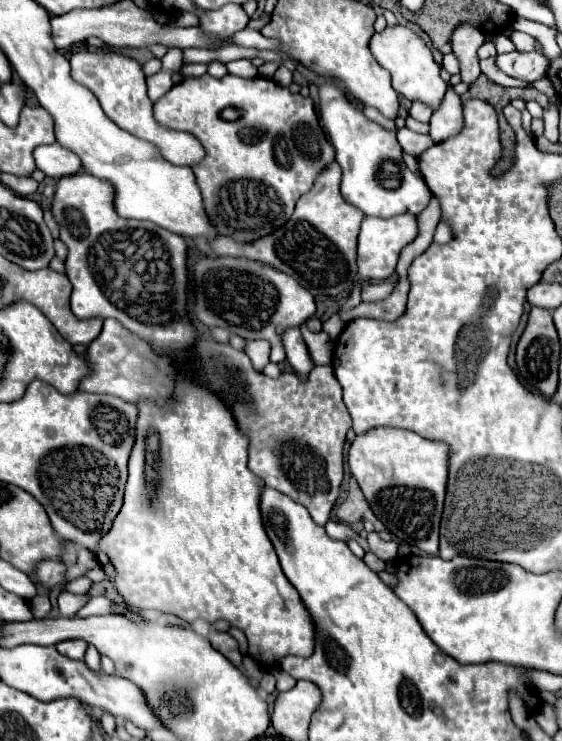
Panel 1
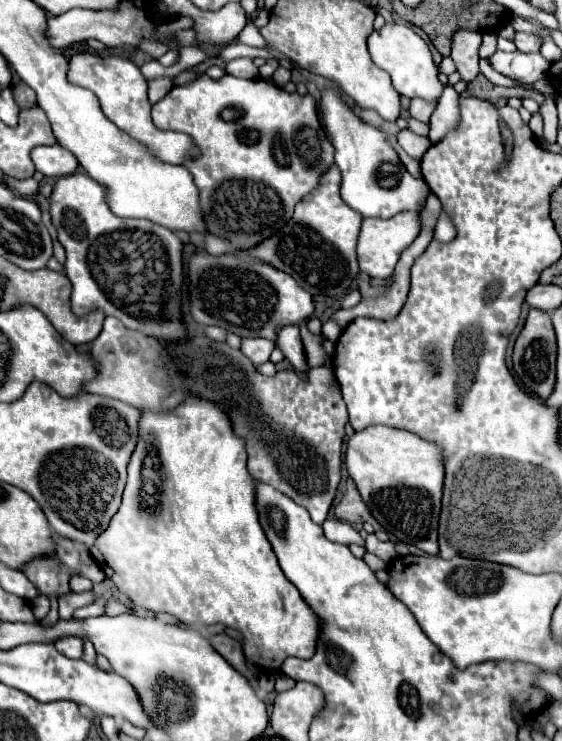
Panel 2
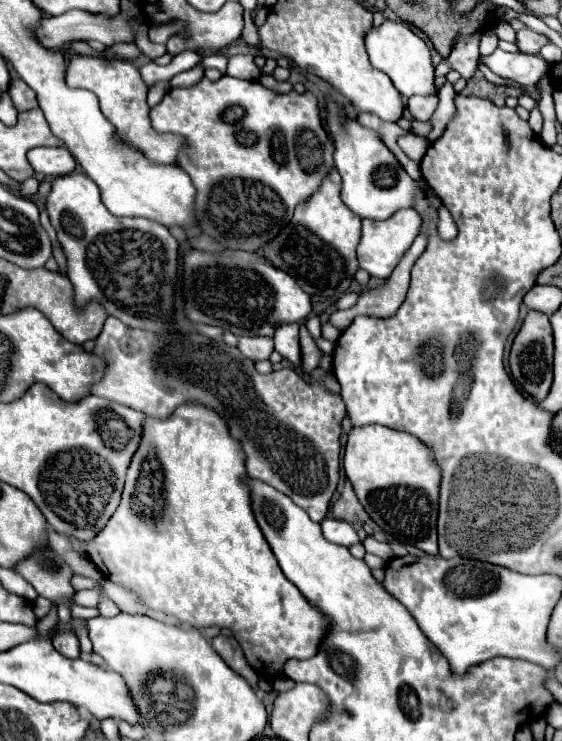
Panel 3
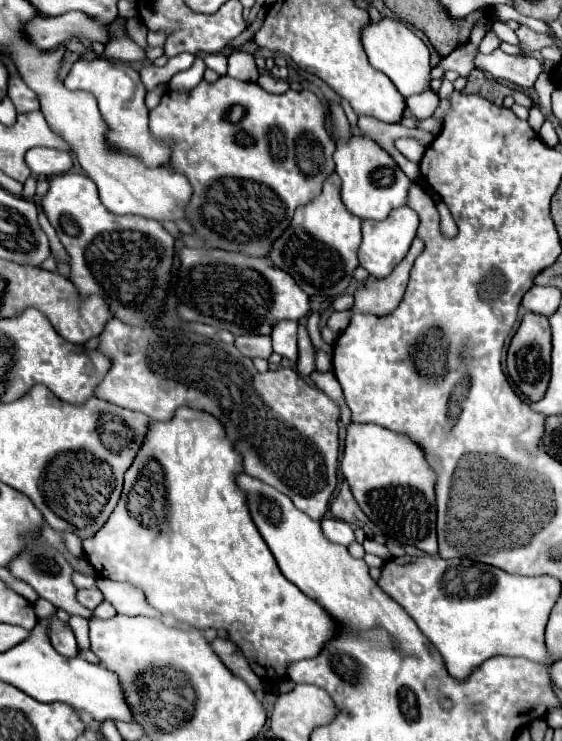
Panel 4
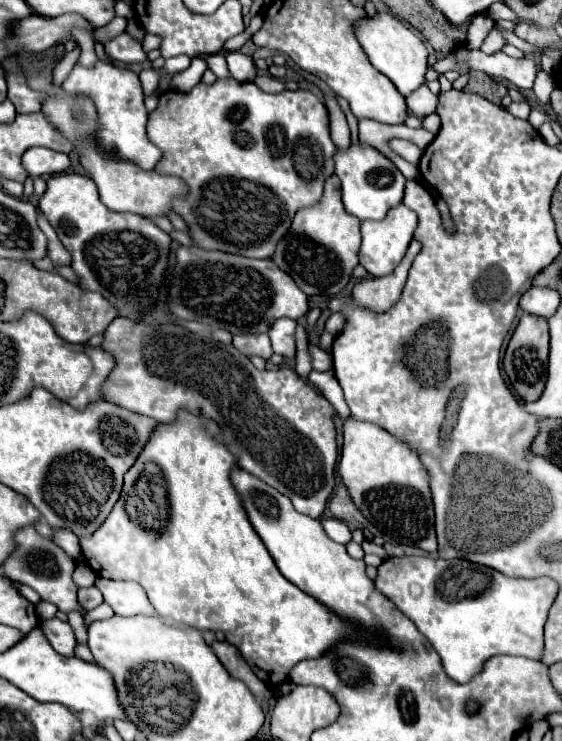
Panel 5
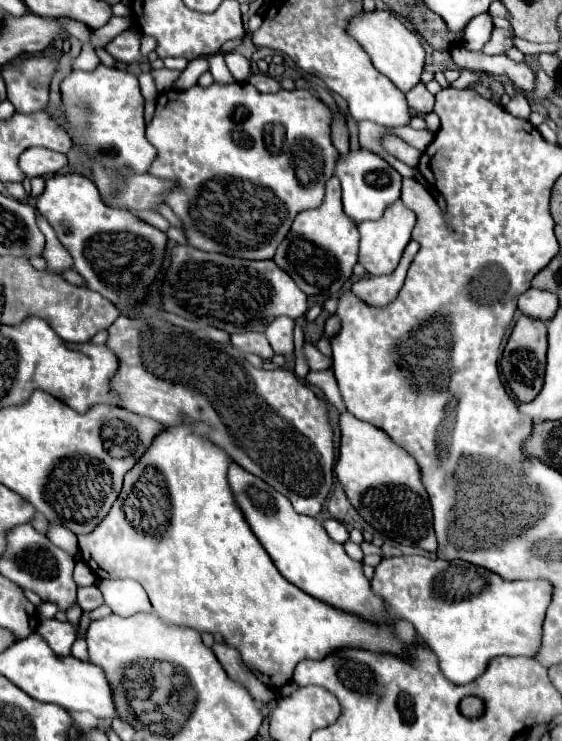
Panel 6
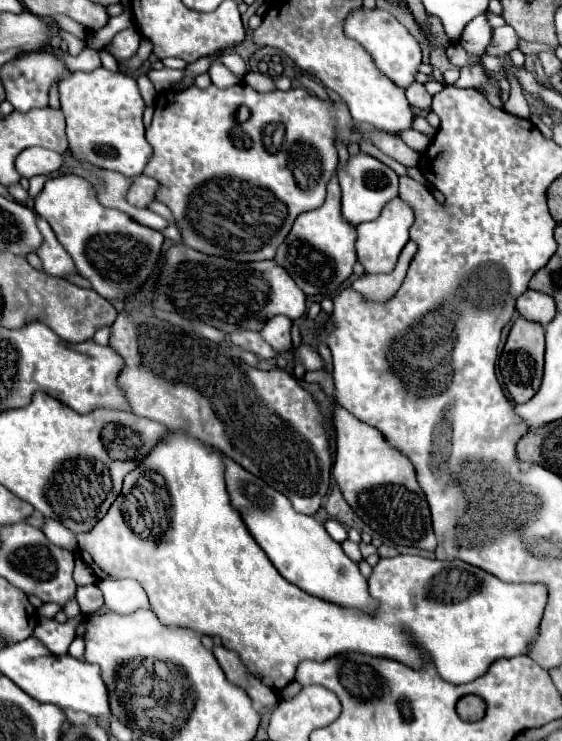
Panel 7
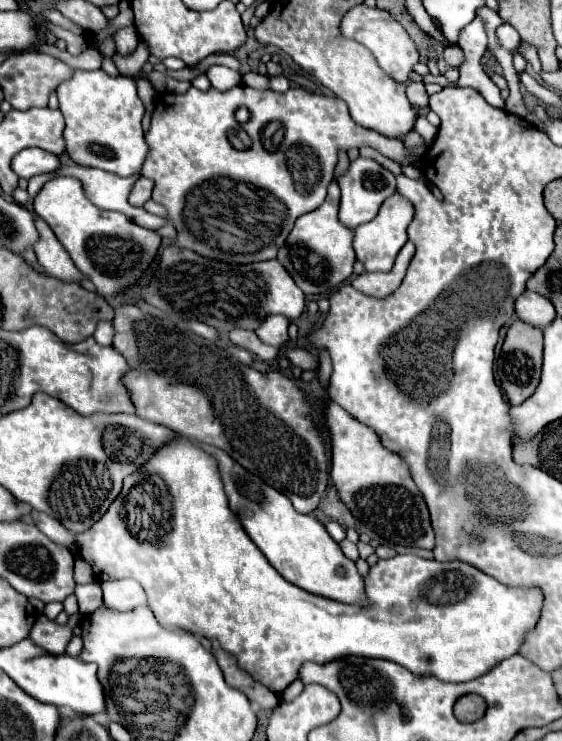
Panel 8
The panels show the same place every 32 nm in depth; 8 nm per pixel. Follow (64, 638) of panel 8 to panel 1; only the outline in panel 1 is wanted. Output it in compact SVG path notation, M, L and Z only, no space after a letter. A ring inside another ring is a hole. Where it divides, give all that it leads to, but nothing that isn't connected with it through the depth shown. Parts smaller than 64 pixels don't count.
M64 640L56 644L58 652L72 658L72 660L82 660L86 652L86 642L84 640Z

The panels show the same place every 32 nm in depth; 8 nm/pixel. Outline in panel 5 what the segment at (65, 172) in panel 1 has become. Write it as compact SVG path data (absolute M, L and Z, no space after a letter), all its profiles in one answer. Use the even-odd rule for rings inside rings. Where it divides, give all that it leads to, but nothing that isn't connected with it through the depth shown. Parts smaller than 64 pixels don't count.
M30 148L22 156L22 166L28 176L50 176L66 170L70 166L68 154L60 154L48 148Z

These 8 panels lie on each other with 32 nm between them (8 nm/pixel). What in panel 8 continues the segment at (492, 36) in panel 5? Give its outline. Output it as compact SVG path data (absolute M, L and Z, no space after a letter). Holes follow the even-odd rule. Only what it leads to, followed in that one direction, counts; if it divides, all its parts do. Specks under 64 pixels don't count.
M504 22L504 24L496 30L496 34L498 34L500 44L502 44L504 48L508 48L508 50L514 50L514 48L518 46L518 42L520 42L518 32L516 32L516 30L512 28L512 24L508 24L508 22Z

